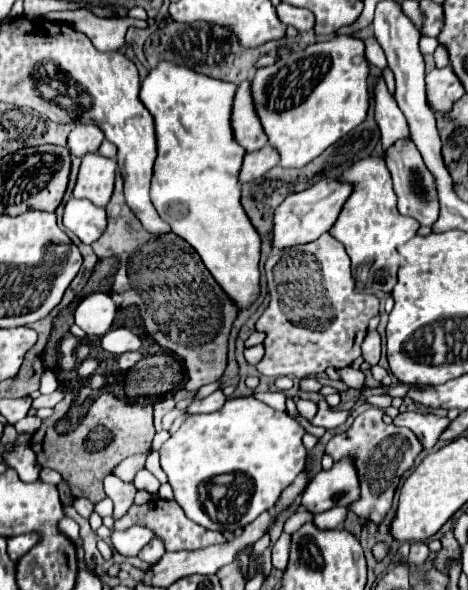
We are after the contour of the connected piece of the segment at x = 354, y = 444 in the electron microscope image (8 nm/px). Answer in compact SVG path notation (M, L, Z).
M376 407L366 409L354 419L352 427L346 433L336 435L326 447L326 453L334 461L340 461L344 457L350 457L354 461L360 479L360 497L348 505L348 511L354 511L362 519L374 521L376 525L384 521L386 513L392 507L392 499L400 485L402 475L414 465L416 455L422 451L420 441L416 439L416 435L412 435L412 431L396 425L386 425L382 417L384 417L382 409Z

